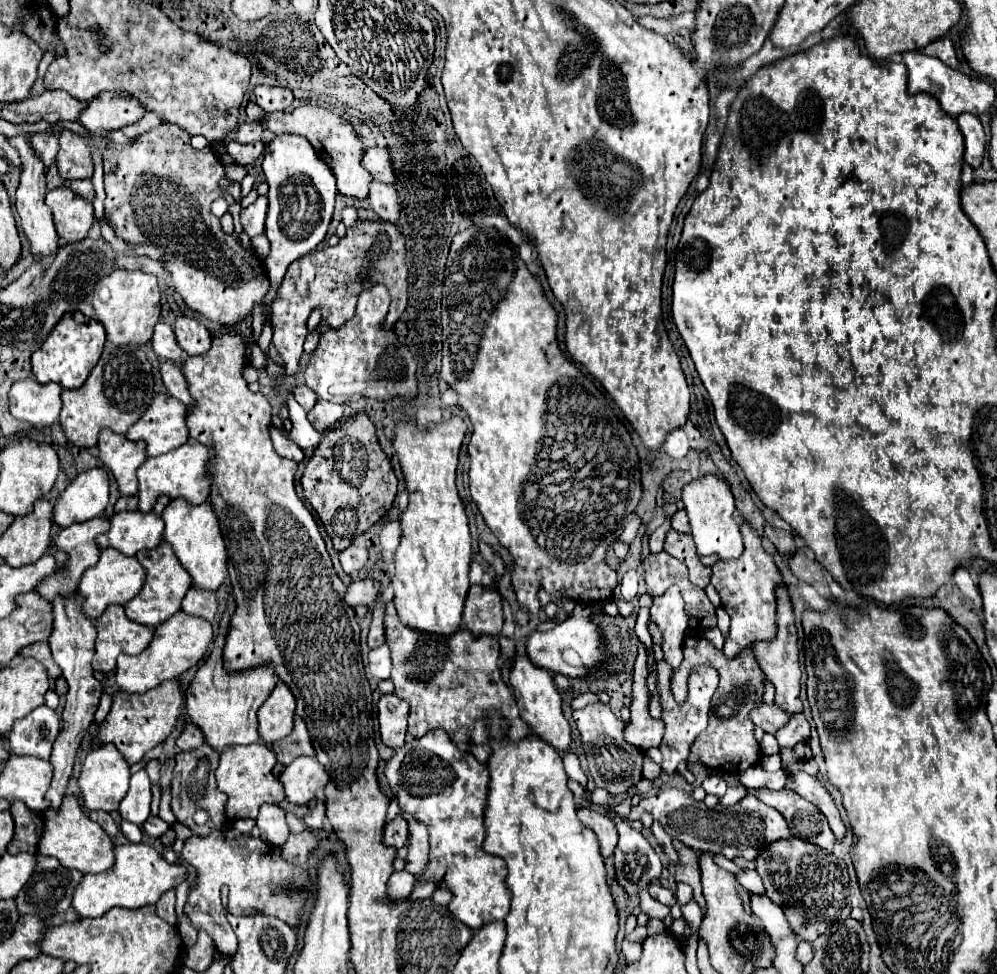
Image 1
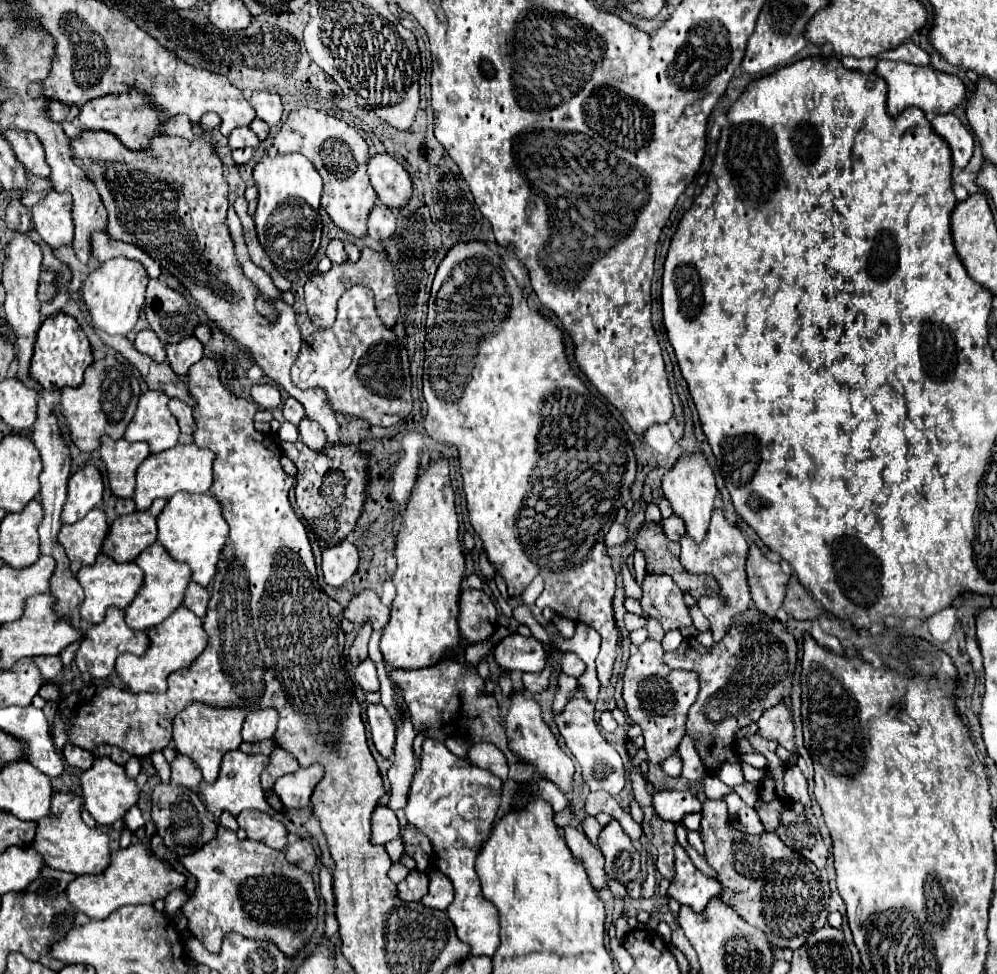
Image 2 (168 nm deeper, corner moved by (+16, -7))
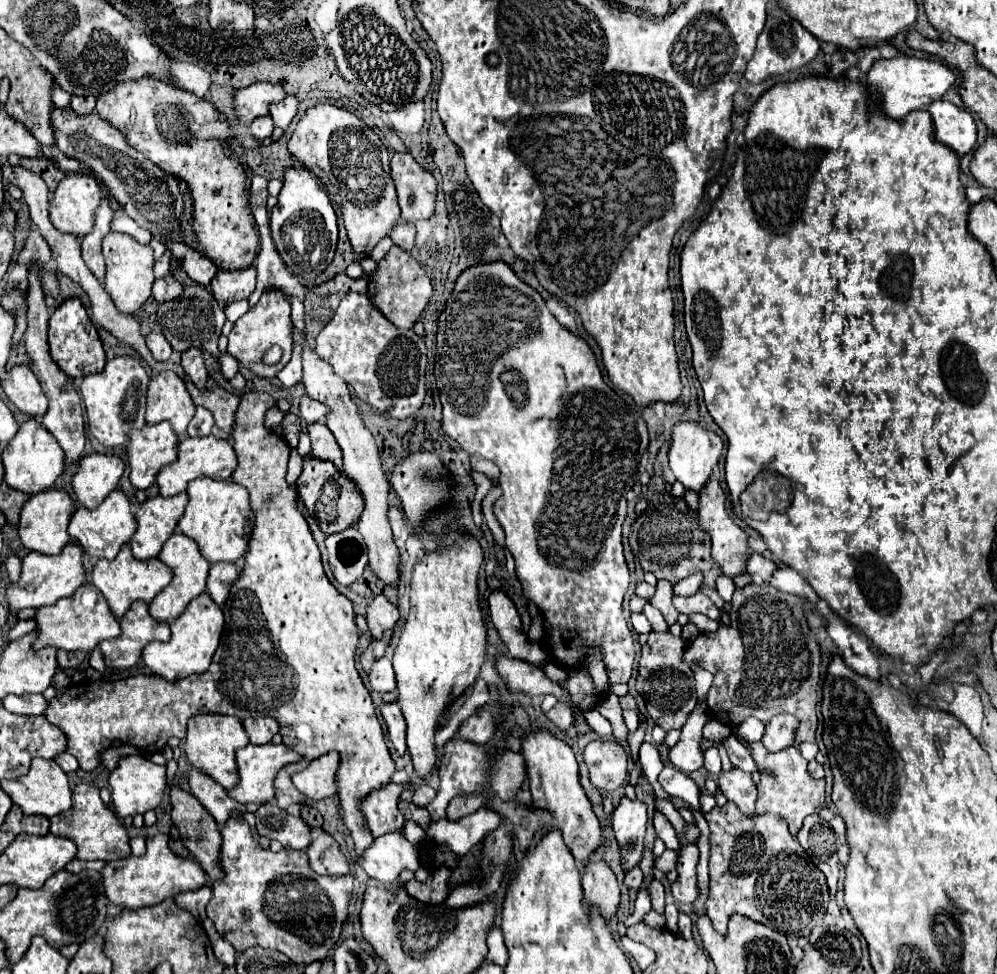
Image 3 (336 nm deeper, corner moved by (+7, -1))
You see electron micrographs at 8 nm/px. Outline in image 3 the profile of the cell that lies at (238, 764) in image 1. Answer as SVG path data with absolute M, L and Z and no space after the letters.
M267 742L263 746L253 746L247 744L245 748L241 748L237 752L237 766L239 766L239 784L229 790L229 796L241 804L265 804L271 802L275 796L275 788L273 788L273 780L277 776L277 772L291 764L291 762L299 762L301 756L297 752L293 752L291 748L287 748L285 744L273 744Z

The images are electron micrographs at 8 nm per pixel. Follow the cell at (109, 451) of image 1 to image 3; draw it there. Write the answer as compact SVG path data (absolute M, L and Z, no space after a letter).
M159 422L155 426L145 426L141 430L129 432L131 442L127 448L127 458L131 466L131 484L139 490L147 490L155 484L161 468L177 460L179 436L169 422Z

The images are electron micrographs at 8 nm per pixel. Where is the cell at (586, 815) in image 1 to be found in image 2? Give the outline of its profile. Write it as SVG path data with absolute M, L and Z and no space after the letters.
M564 826L564 836L566 844L570 846L572 854L576 860L580 860L586 866L588 878L596 890L600 890L606 884L606 874L604 874L604 854L598 846L594 846L586 834L574 826Z

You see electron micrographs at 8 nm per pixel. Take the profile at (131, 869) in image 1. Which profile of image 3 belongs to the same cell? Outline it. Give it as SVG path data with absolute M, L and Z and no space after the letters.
M155 834L147 838L147 854L137 858L137 856L127 856L115 862L109 862L103 872L105 876L105 894L113 904L125 906L129 910L143 908L143 906L155 906L163 902L165 898L171 898L179 892L187 890L199 890L205 886L205 870L199 866L197 860L193 858L181 858L175 856L169 848L169 834Z

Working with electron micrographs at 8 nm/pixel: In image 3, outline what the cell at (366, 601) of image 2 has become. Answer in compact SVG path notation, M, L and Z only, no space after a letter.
M375 596L367 608L367 624L373 640L381 640L385 630L393 630L399 620L399 610L385 596Z

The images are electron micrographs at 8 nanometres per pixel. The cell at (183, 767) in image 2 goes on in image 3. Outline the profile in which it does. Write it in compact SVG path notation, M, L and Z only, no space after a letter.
M195 768L189 770L189 786L193 796L205 806L205 810L215 818L217 824L225 824L231 818L231 812L247 812L245 804L239 804L237 800L229 798L227 790L221 788L221 784L209 780L203 772L197 772Z

